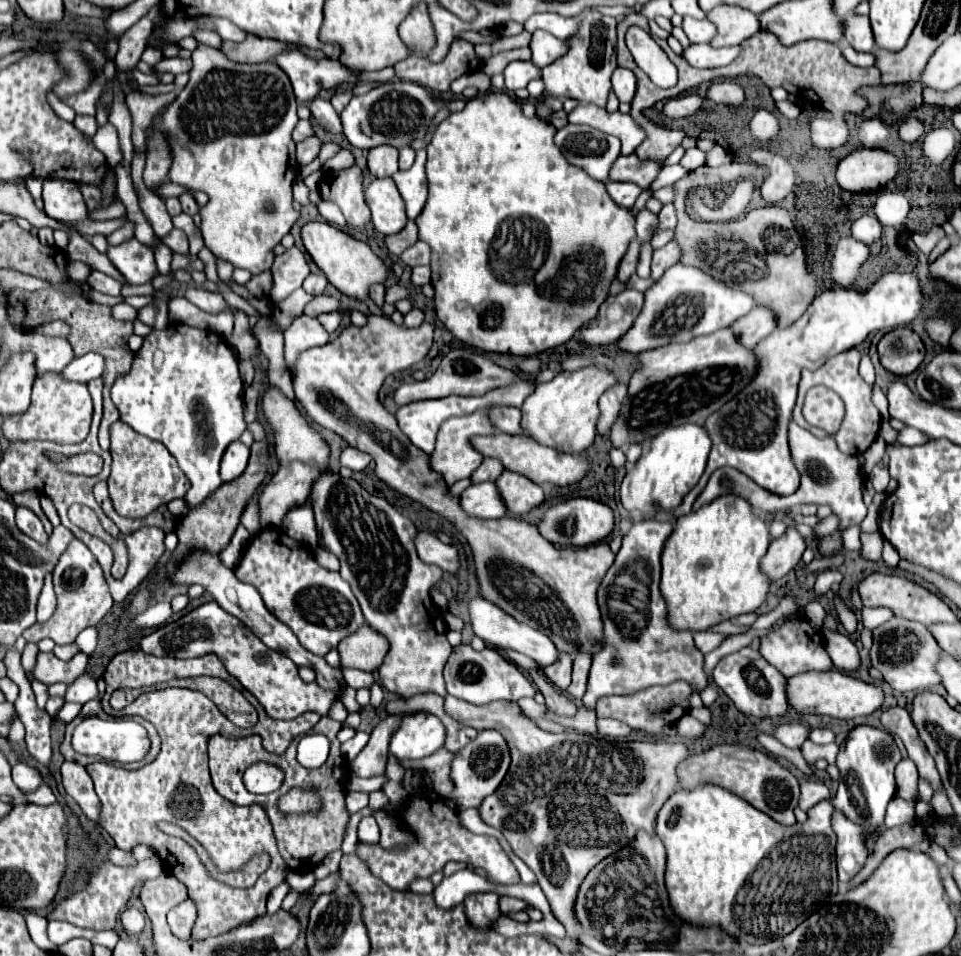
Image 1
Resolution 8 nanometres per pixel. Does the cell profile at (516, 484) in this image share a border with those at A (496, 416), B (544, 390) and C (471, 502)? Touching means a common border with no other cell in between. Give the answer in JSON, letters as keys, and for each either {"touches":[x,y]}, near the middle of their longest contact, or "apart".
{"A":"apart","B":"apart","C":{"touches":[500,497]}}

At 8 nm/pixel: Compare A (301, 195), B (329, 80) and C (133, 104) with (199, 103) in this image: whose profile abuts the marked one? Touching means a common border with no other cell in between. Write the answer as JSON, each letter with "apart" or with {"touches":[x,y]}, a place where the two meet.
{"A":{"touches":[291,189]},"B":{"touches":[295,97]},"C":{"touches":[170,104]}}

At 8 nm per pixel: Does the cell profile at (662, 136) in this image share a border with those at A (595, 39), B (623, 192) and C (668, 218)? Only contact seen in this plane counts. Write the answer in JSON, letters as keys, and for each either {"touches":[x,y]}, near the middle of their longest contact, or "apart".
{"A":{"touches":[616,43]},"B":"apart","C":"apart"}

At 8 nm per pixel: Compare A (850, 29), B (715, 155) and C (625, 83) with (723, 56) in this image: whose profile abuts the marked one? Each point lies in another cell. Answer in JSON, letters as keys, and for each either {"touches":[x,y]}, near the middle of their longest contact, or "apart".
{"A":"apart","B":"apart","C":"apart"}

